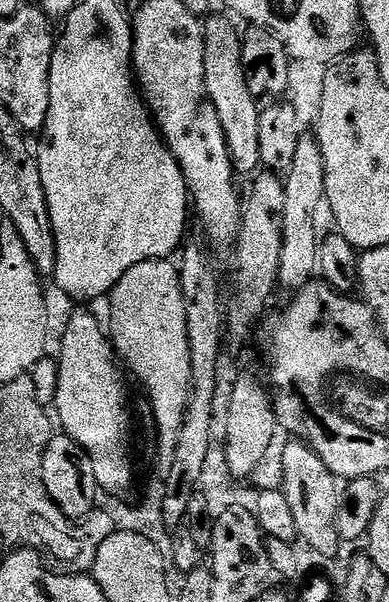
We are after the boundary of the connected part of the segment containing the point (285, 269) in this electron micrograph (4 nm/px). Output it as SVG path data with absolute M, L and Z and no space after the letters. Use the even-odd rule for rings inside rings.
M303 135L295 150L295 160L283 177L285 201L283 206L283 252L279 258L279 285L282 290L296 291L314 280L318 272L317 212L323 209L325 200L325 168L323 151L316 136Z

